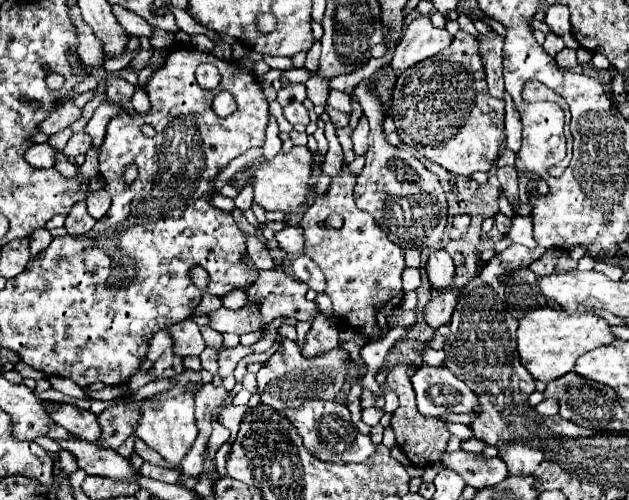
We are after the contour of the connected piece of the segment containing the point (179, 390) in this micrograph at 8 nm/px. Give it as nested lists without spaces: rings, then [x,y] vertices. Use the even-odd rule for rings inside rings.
[[[187,369],[177,377],[177,385],[173,389],[157,393],[157,395],[145,399],[143,415],[139,419],[139,427],[137,427],[135,435],[139,439],[143,439],[151,449],[155,449],[169,465],[181,465],[181,461],[191,451],[191,447],[193,447],[193,443],[195,443],[195,439],[199,435],[197,423],[195,423],[193,395],[185,391],[187,383],[193,383],[193,381],[199,381],[199,379],[201,377],[199,377],[197,371]]]

